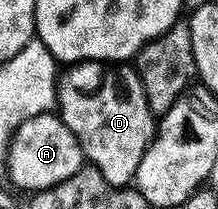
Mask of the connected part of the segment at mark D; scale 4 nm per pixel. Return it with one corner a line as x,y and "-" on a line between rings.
82,60
68,71
59,82
61,121
75,134
86,161
103,174
106,182
116,188
132,185
158,125
136,67
125,62
106,66
99,60

